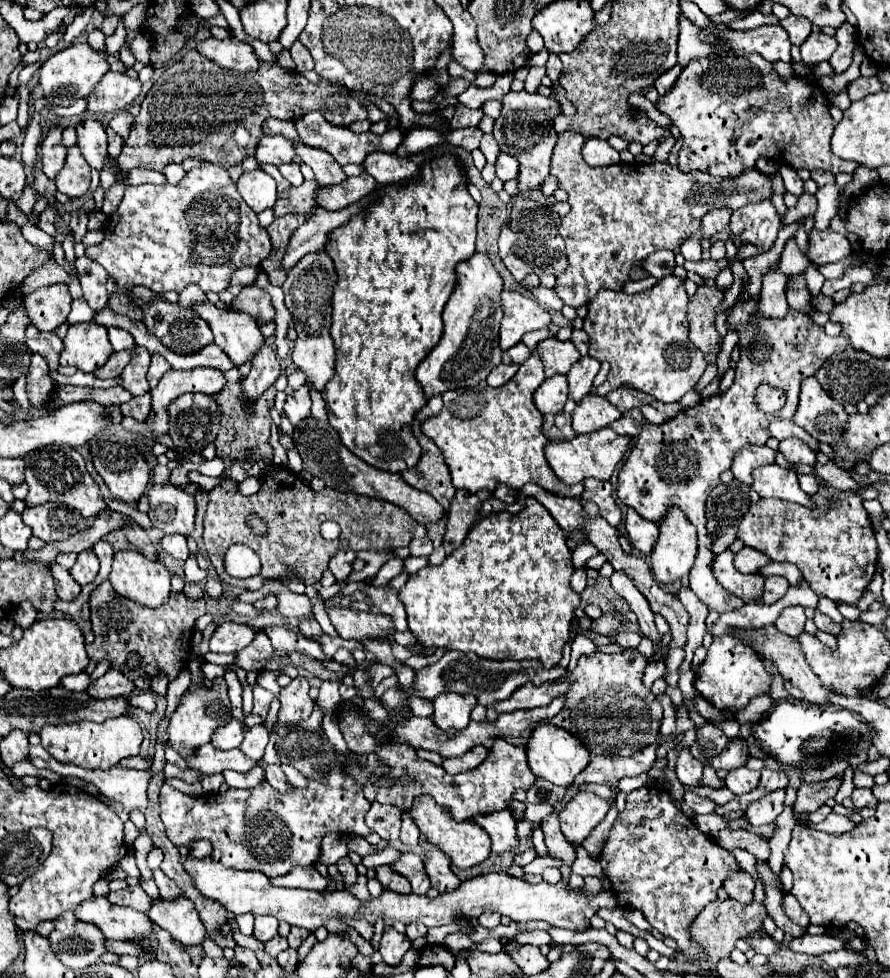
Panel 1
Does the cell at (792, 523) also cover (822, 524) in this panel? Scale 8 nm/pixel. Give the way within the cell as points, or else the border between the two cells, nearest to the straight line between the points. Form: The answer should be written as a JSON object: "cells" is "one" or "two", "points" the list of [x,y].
{"cells":"one","points":[[799,532]]}

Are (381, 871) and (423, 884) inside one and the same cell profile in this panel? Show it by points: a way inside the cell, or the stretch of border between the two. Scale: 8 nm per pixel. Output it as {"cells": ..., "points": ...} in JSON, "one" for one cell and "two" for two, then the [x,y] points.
{"cells":"two","points":[[391,865],[392,868],[396,869],[396,872],[408,878],[411,884],[411,893]]}

